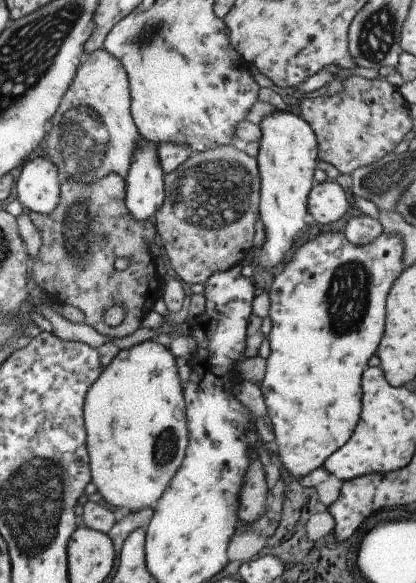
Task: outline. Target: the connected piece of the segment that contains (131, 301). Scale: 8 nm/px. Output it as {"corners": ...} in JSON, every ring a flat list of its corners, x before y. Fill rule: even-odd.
{"corners":[[114,173,92,184,80,184,61,177,59,186,58,204,49,215,44,216,32,211,29,214,30,221,41,239,38,254,33,259,30,278,34,280,38,289,49,295,51,302,69,305,82,312,84,323,102,336,112,338,131,335,138,329,138,324,143,317,150,312,150,305,158,298,157,291,160,283,154,258,148,252,148,246,154,241,154,226,150,220,138,224,128,214,124,204,125,180],[118,257,128,258,128,264,121,272,117,272,113,266,114,260],[116,300,124,306,124,318,117,323,104,322,100,314,106,312,111,302]]}

